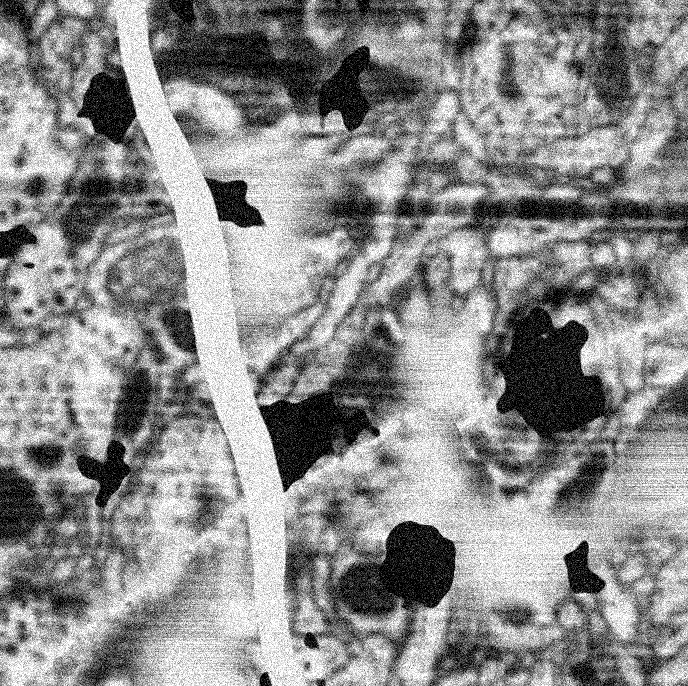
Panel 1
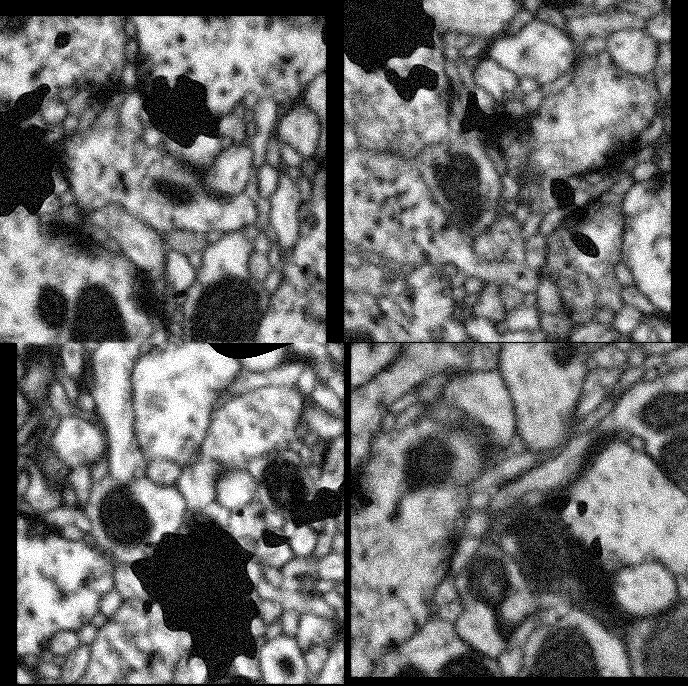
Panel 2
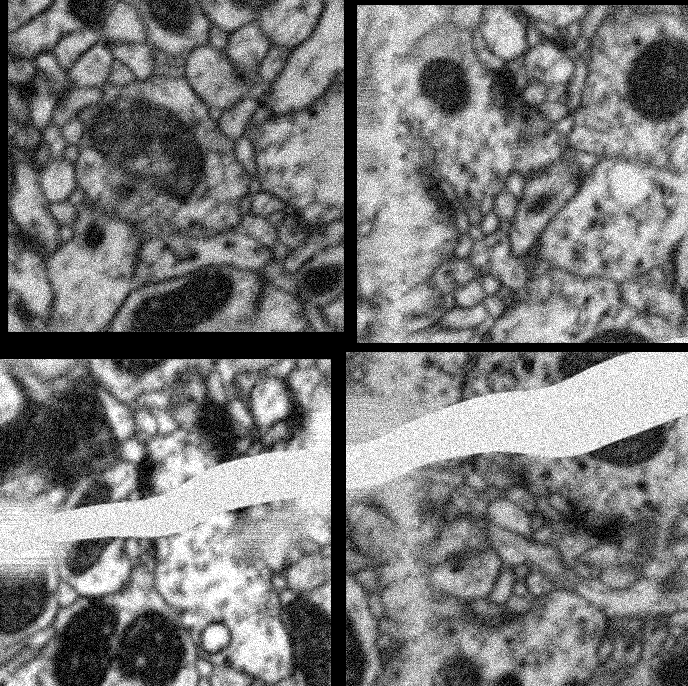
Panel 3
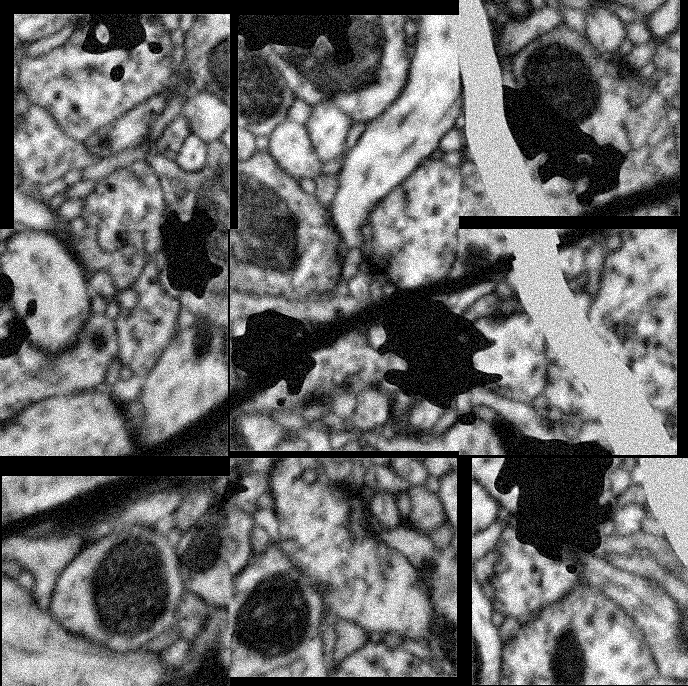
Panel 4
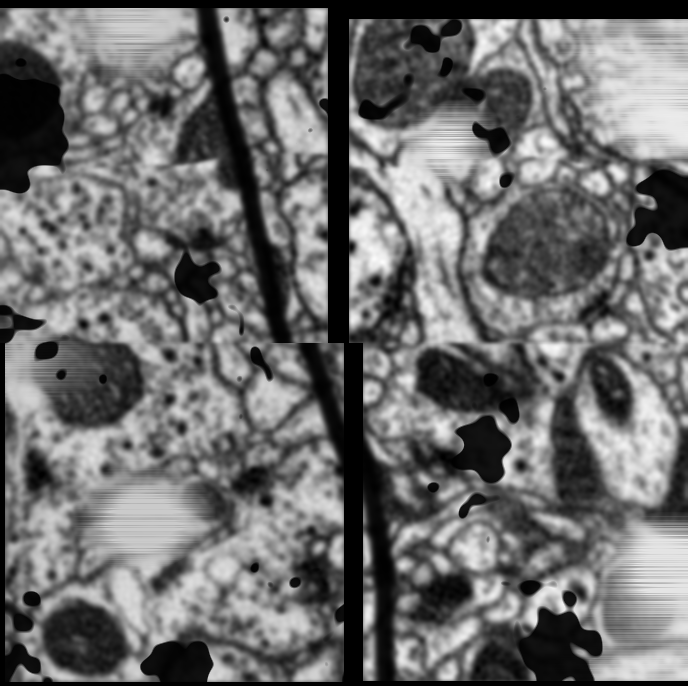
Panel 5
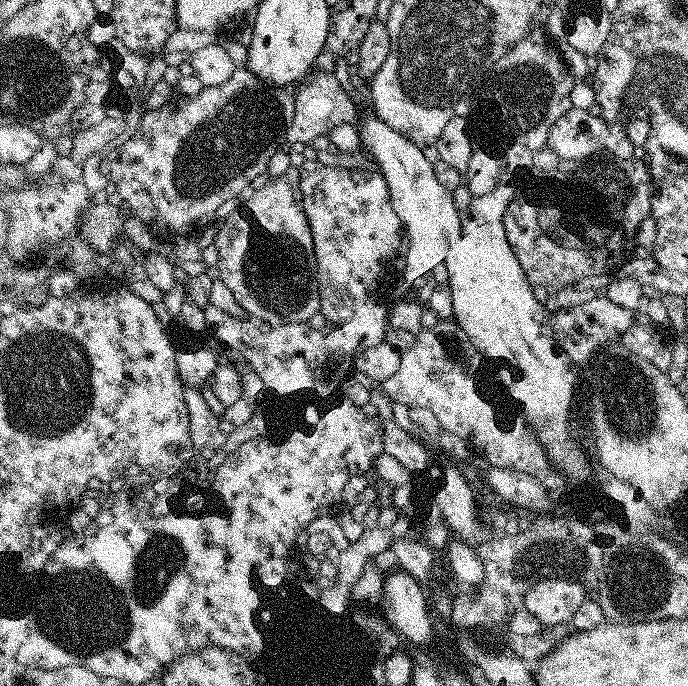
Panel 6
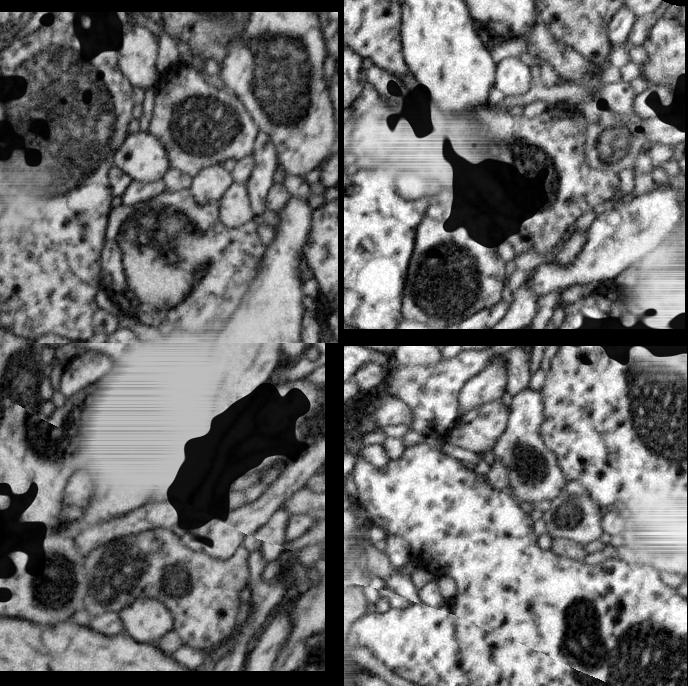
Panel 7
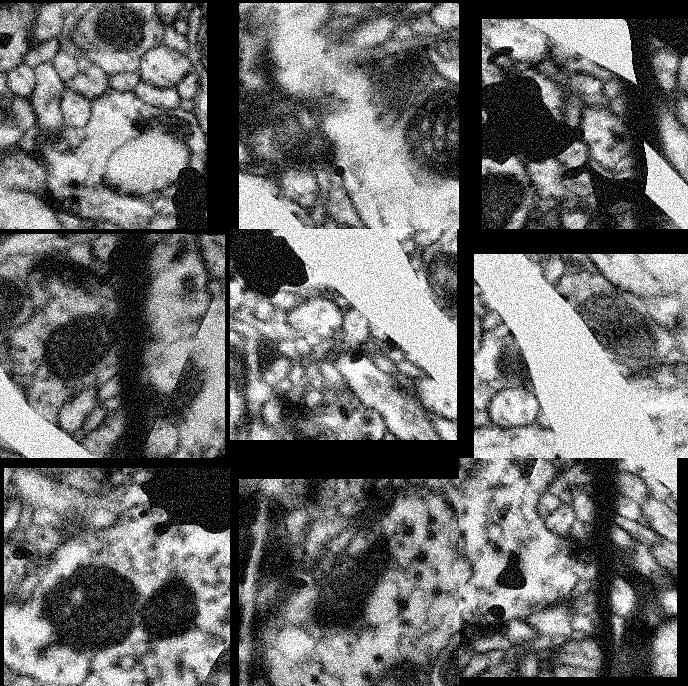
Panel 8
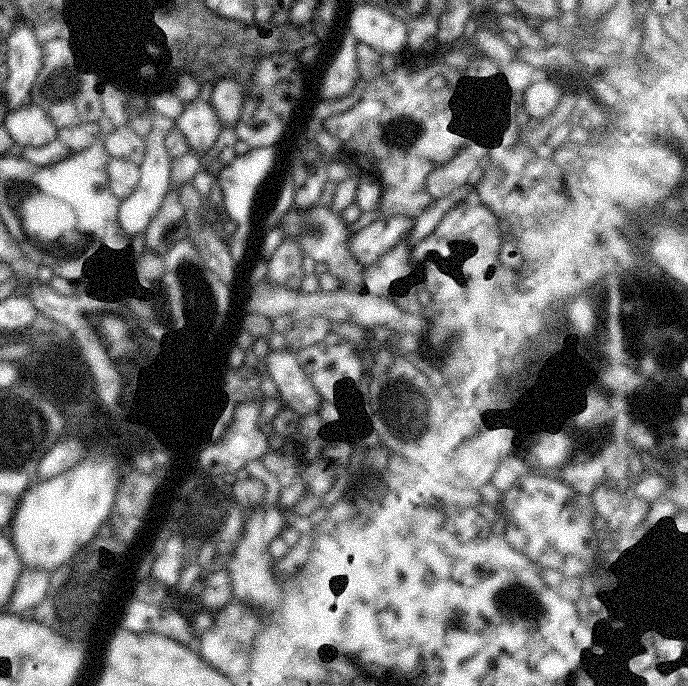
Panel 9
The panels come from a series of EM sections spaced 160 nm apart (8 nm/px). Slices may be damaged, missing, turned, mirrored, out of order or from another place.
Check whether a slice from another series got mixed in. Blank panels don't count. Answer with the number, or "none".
1

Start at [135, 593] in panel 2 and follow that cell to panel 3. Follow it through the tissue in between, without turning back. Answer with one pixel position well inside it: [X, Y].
[232, 121]

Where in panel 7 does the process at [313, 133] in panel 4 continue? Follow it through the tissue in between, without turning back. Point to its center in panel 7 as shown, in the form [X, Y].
[259, 180]

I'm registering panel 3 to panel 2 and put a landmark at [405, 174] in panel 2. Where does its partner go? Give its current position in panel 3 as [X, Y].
[615, 189]

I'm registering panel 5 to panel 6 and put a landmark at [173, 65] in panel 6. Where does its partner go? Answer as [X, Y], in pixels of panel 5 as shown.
[163, 74]

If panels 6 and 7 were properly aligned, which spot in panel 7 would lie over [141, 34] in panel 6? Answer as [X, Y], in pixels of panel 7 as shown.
[591, 41]

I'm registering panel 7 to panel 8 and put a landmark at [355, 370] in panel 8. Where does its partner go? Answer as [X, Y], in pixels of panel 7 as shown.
[661, 215]

